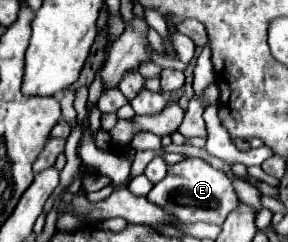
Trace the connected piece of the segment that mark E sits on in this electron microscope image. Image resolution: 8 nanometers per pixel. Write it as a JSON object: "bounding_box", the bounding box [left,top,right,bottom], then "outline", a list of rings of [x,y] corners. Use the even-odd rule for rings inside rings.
{"bounding_box":[148,158,238,224],"outline":[[[186,158],[170,166],[166,178],[160,180],[150,190],[148,200],[162,206],[166,212],[178,216],[178,220],[182,220],[184,224],[192,224],[192,222],[224,224],[230,210],[238,206],[238,196],[232,188],[230,178],[222,170],[210,166],[206,160],[200,158]]]}

